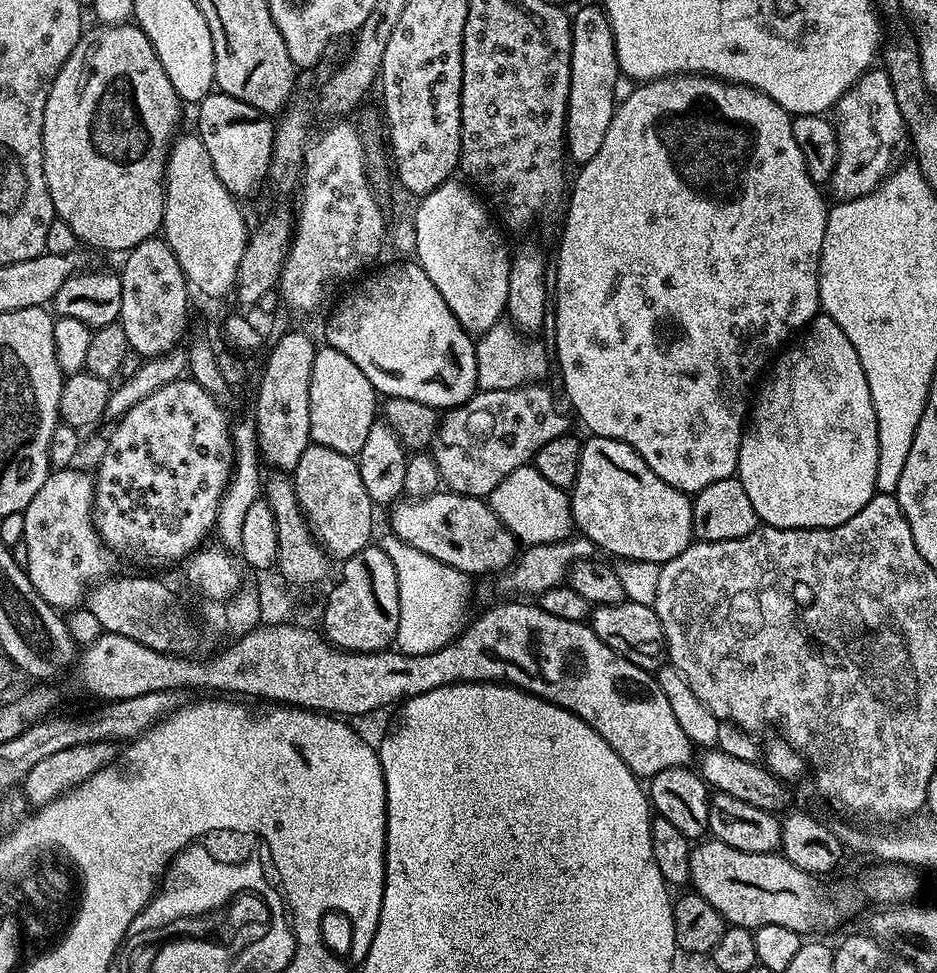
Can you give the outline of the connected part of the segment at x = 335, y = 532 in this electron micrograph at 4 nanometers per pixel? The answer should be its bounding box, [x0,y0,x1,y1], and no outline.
[290,443,374,558]

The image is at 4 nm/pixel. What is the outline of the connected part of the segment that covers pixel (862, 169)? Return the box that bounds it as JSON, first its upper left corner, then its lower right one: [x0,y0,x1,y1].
[831,66,909,202]

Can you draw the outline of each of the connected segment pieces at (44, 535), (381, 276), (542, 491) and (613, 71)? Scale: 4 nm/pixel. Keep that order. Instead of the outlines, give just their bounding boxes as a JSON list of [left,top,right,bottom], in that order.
[[22,466,117,610],[324,262,478,410],[490,466,573,545],[564,3,622,165]]

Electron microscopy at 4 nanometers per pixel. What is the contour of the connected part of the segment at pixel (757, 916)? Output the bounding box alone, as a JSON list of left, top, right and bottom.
[690,839,860,934]

